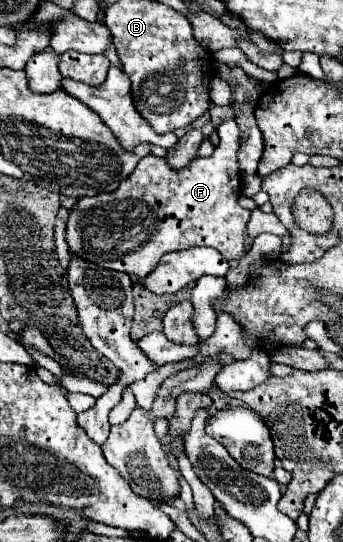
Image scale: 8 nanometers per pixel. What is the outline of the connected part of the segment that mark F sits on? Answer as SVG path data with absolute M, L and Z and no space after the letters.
M236 116L224 120L218 126L218 136L220 144L214 148L212 156L196 158L182 170L170 168L164 158L146 156L138 162L136 170L118 186L118 190L78 200L68 216L66 226L66 240L70 250L98 266L126 272L132 280L146 278L146 274L150 274L154 266L158 266L164 254L190 246L212 246L226 260L242 260L250 252L250 248L246 246L246 224L250 218L250 210L243 208L238 202L242 178L236 160L240 150L240 130Z

